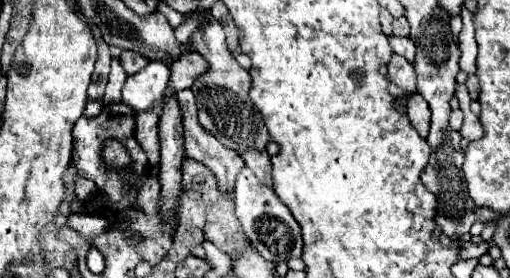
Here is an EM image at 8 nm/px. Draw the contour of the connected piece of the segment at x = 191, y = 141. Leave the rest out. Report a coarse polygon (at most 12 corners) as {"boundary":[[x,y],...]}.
{"boundary":[[191,89],[177,91],[185,157],[209,167],[221,193],[235,189],[243,157],[197,121]]}

